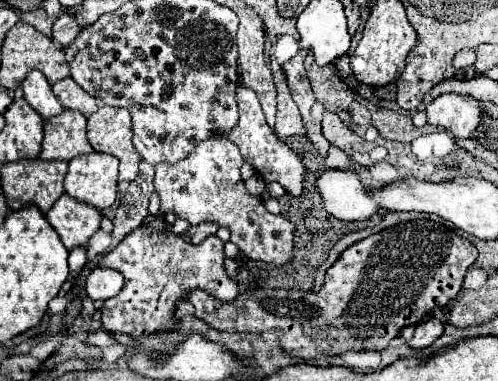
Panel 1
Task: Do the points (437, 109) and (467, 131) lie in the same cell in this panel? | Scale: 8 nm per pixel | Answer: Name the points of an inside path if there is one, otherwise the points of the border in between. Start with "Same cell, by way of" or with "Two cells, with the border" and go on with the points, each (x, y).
Same cell, by way of (454, 114)

